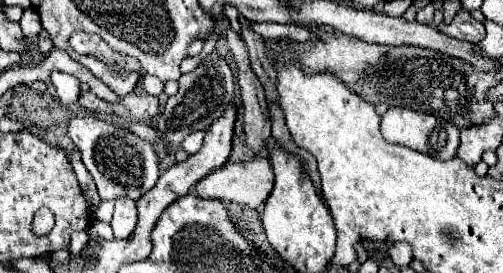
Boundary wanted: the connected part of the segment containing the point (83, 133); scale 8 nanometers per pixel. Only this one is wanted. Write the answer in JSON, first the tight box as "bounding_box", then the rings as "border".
{"bounding_box":[68,117,160,201],"border":[[[72,117],[68,121],[68,137],[82,153],[82,163],[94,177],[102,201],[116,197],[130,197],[138,201],[146,191],[156,185],[160,171],[154,147],[134,133],[96,117]]]}

